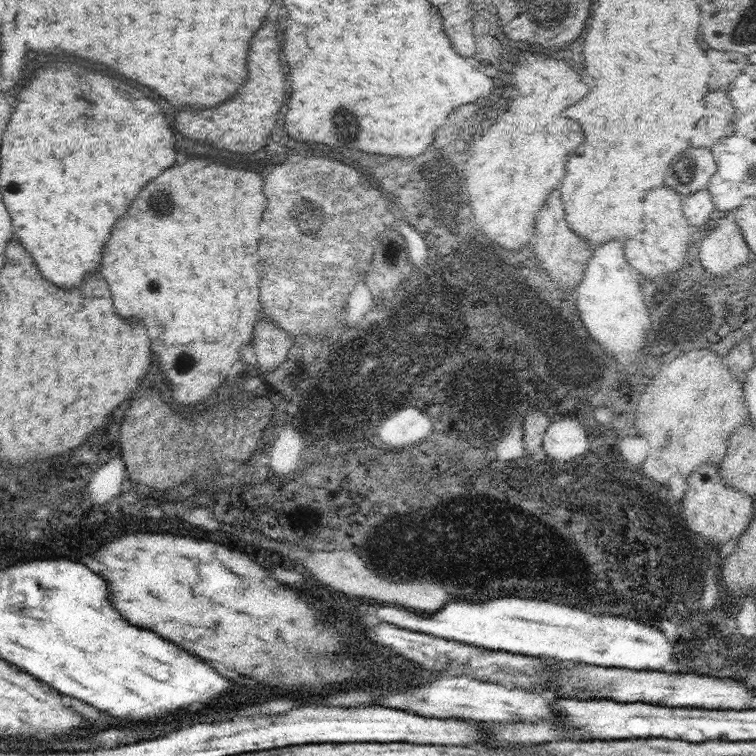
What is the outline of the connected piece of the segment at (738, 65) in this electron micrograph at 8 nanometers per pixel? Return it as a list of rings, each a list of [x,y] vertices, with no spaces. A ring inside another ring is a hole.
[[[707,50],[707,55],[712,65],[710,80],[706,80],[710,90],[728,88],[749,64],[747,55],[742,53]]]

